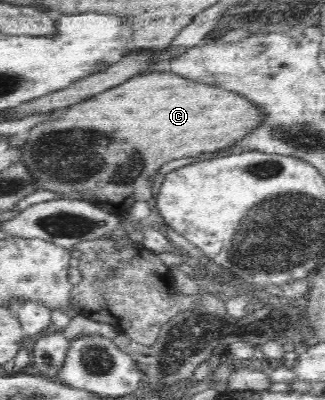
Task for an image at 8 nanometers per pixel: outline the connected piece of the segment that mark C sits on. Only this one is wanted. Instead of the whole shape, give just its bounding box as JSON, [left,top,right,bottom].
[20,72,260,217]

